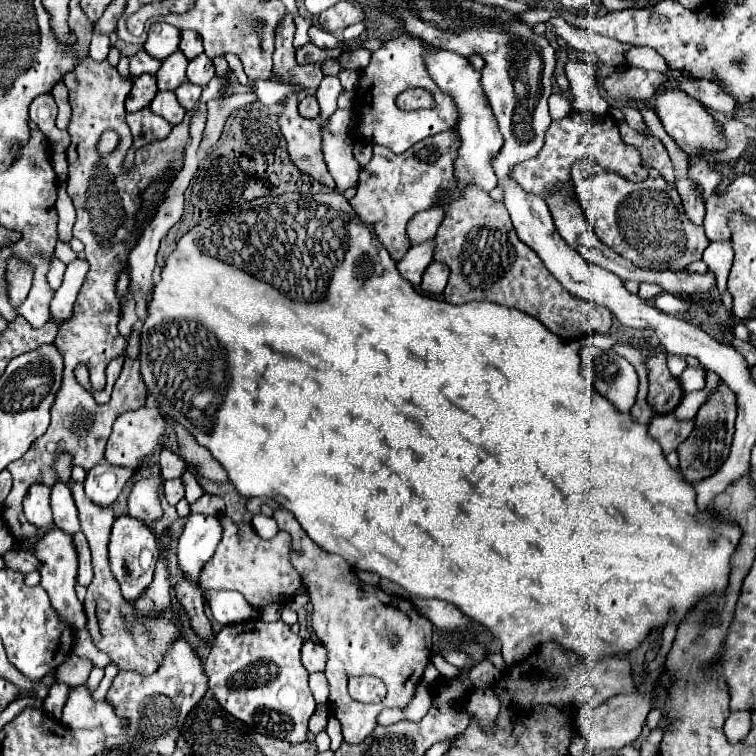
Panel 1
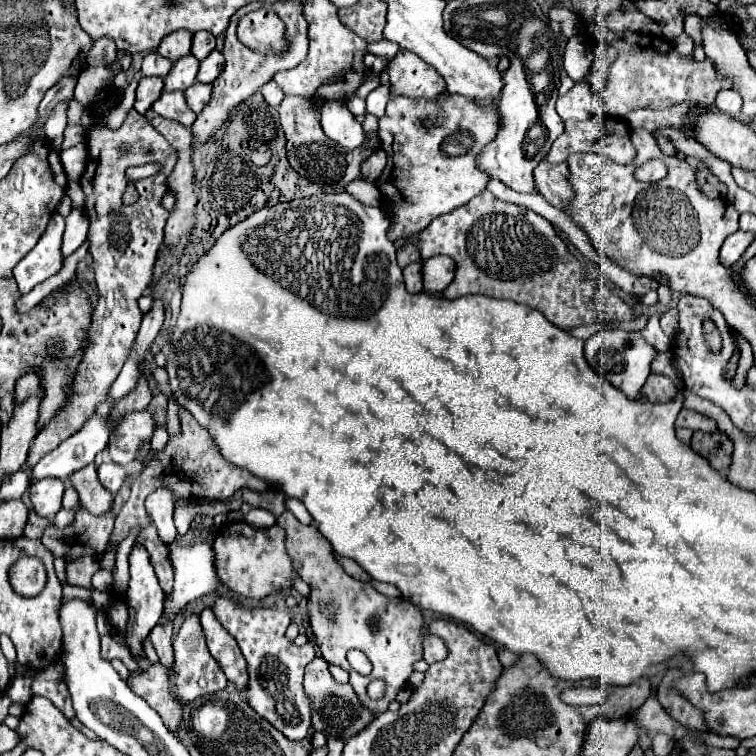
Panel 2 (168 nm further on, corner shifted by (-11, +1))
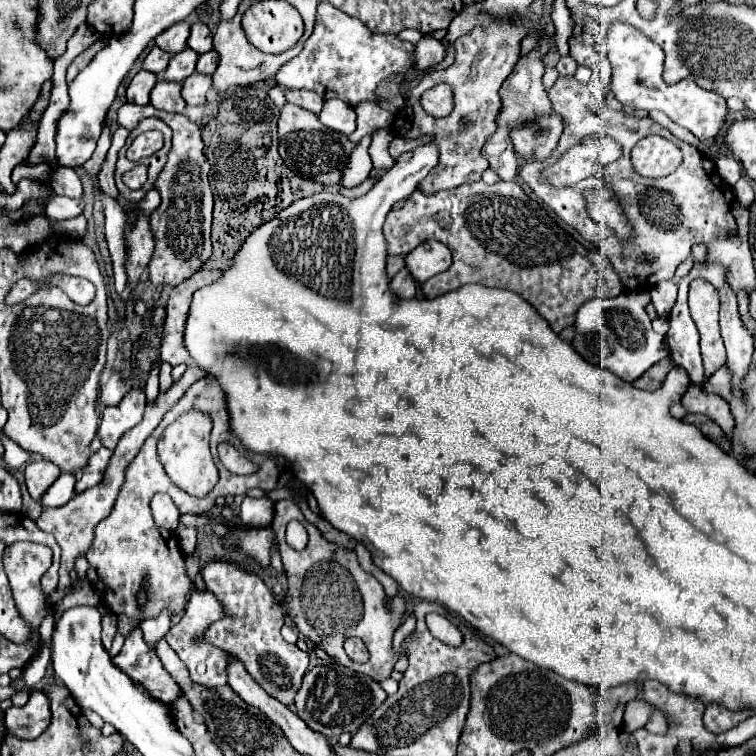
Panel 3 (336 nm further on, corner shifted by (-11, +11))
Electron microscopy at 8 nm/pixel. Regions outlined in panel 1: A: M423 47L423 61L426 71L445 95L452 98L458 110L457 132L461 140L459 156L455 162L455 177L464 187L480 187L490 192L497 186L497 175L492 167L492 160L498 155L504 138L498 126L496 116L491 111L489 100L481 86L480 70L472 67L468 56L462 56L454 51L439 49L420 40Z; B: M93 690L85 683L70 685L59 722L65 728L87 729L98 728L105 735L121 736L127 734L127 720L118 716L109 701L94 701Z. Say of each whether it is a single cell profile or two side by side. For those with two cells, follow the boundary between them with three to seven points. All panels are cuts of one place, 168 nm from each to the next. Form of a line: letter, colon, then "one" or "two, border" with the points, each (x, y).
A: one
B: one

